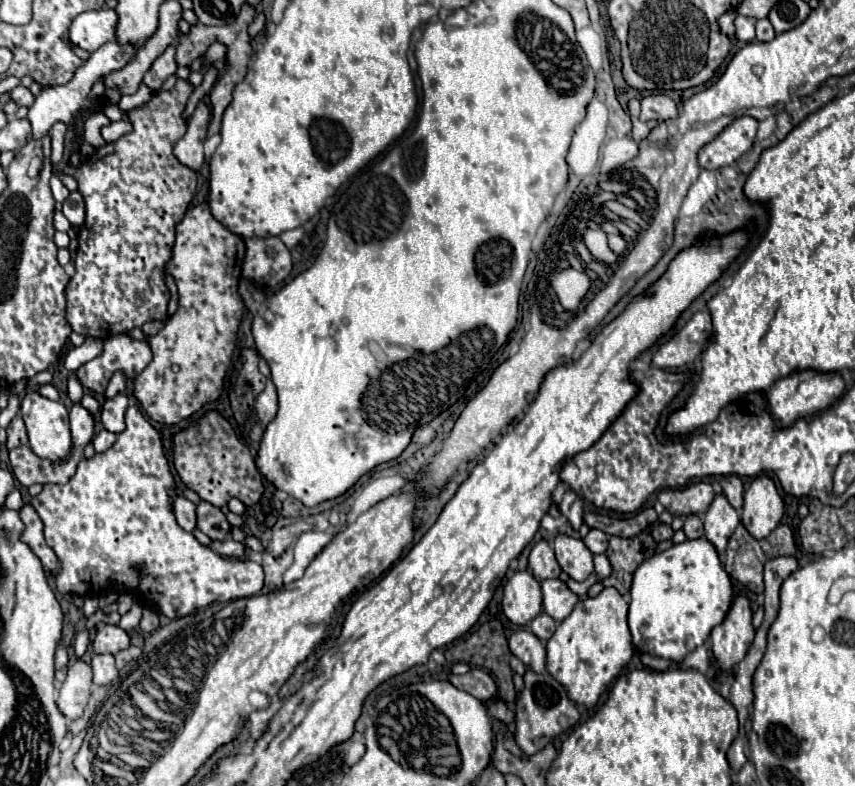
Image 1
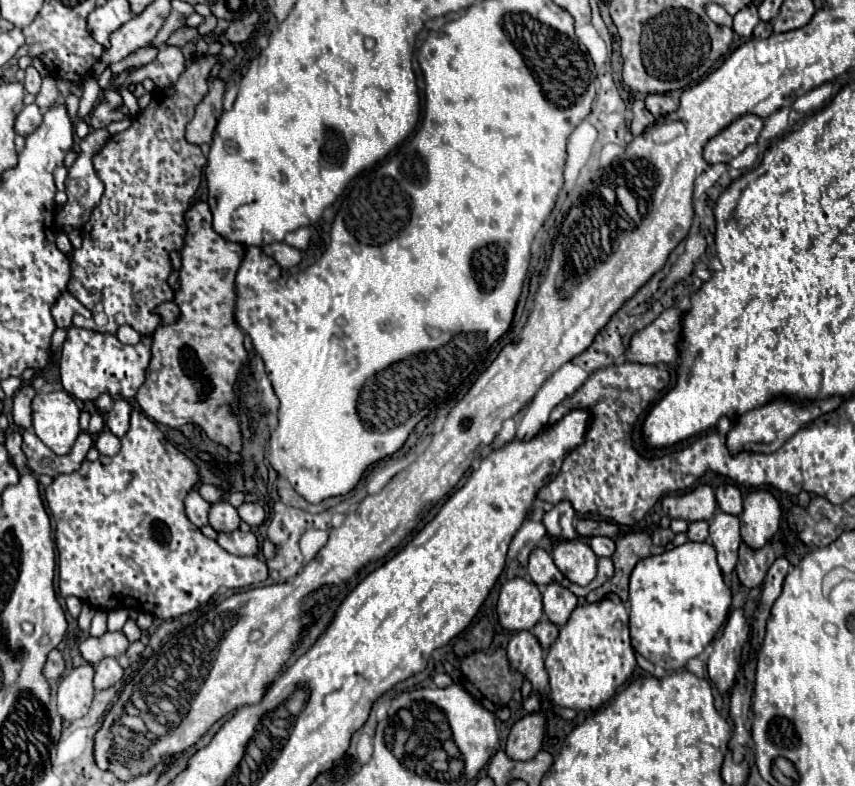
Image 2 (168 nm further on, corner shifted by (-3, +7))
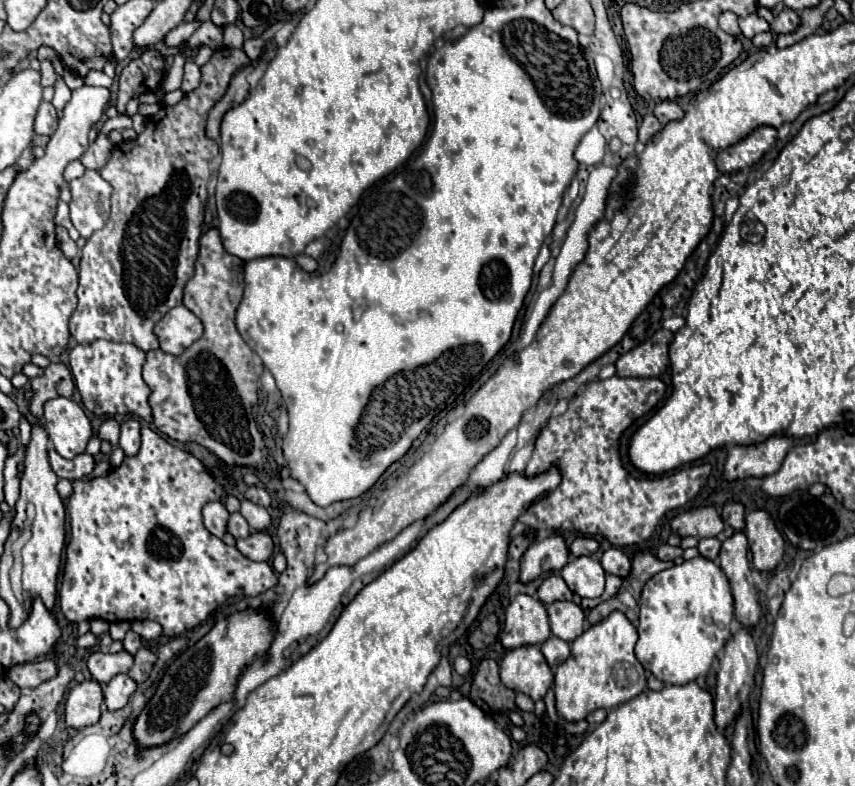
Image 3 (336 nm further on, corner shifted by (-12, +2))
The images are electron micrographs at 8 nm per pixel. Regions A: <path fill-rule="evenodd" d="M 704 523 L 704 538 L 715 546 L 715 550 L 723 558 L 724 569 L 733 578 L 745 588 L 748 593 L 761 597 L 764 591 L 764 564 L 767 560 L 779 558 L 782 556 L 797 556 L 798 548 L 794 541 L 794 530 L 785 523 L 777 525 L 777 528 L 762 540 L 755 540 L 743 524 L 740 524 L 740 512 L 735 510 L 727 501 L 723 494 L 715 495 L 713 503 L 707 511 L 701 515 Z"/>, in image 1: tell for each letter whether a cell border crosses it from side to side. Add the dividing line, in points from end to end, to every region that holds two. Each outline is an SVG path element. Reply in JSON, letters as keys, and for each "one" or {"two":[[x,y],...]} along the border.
{"A":{"two":[[739,522],[727,542],[723,557]]}}

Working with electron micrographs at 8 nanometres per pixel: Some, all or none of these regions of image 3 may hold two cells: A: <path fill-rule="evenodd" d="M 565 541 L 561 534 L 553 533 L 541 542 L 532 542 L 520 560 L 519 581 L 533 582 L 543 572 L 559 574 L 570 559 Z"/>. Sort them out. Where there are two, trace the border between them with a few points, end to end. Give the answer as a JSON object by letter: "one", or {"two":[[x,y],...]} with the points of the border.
{"A":"one"}

